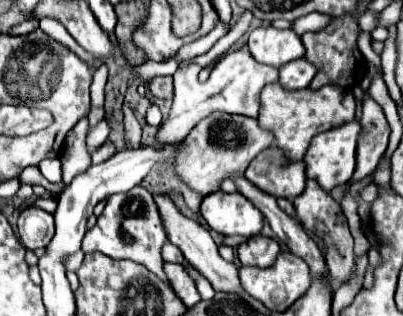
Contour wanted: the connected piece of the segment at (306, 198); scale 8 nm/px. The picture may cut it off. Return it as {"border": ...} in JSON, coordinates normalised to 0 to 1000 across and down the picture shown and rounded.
{"border":[[[764,570],[759,576],[759,601],[730,633],[730,652],[734,652],[734,677],[749,703],[754,722],[784,734],[809,785],[814,785],[814,804],[809,804],[809,835],[819,848],[819,873],[834,899],[849,899],[849,892],[864,892],[873,886],[883,867],[878,867],[878,797],[873,797],[873,747],[868,747],[868,728],[864,728],[864,703],[859,703],[859,684],[849,677],[849,658],[824,633],[824,620],[814,608],[804,608],[794,595],[794,582],[784,570]]]}

